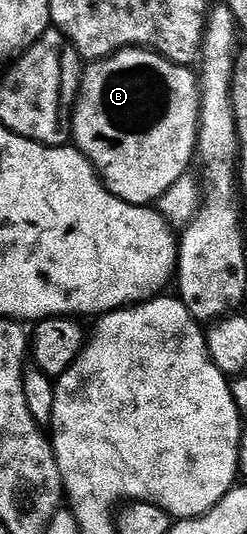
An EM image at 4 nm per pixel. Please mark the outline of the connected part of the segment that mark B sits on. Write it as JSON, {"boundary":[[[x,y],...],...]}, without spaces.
{"boundary":[[[131,47],[120,49],[116,53],[111,53],[109,57],[102,58],[101,61],[92,61],[85,66],[81,74],[81,84],[78,87],[78,99],[74,102],[74,116],[72,118],[72,141],[73,144],[84,154],[98,176],[102,178],[103,185],[112,195],[116,195],[122,201],[127,201],[133,205],[149,206],[157,202],[165,195],[174,183],[180,178],[187,176],[190,160],[195,160],[196,144],[198,141],[198,78],[193,68],[180,65],[162,54],[148,48]]]}

